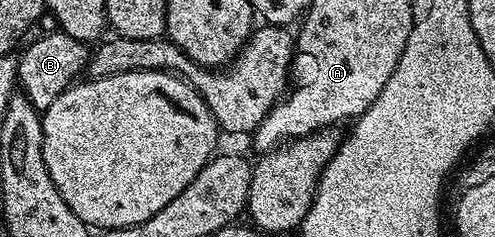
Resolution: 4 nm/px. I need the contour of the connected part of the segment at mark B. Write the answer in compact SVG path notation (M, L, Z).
M60 31L41 33L38 38L38 41L31 42L29 46L26 44L20 50L17 57L17 85L34 109L43 111L51 107L51 103L55 103L55 99L59 99L59 95L63 95L63 91L86 72L91 49L86 42Z

